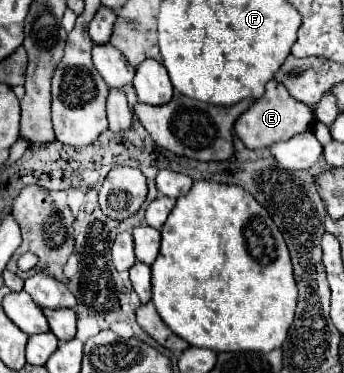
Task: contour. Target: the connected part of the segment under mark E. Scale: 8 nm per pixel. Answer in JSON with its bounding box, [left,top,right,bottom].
[235,81,315,149]

